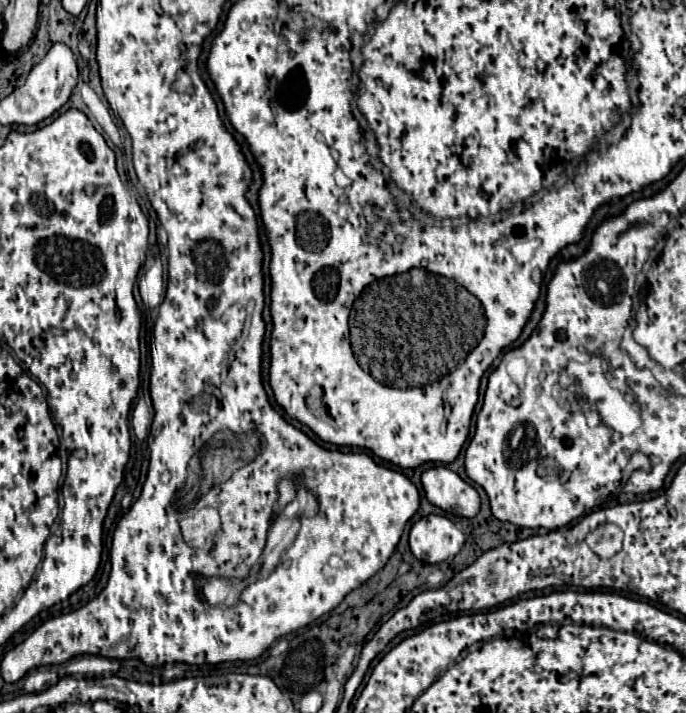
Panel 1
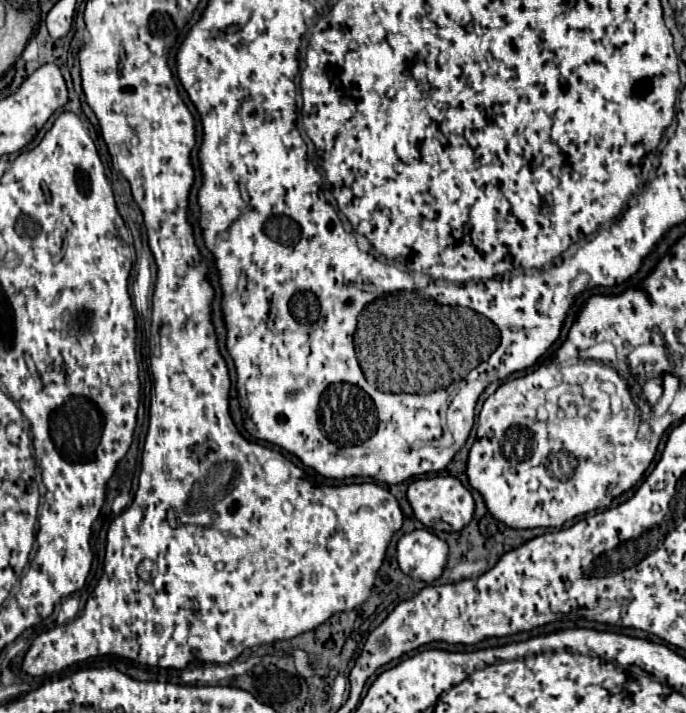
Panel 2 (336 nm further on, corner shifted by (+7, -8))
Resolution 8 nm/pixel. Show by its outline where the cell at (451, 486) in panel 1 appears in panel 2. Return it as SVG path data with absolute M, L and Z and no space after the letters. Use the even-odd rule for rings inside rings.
M436 475L436 477L424 477L424 479L416 479L410 483L408 493L406 493L412 511L416 515L416 519L434 531L460 531L462 527L466 527L474 515L474 499L472 493L460 483L460 479L452 477L452 475Z

